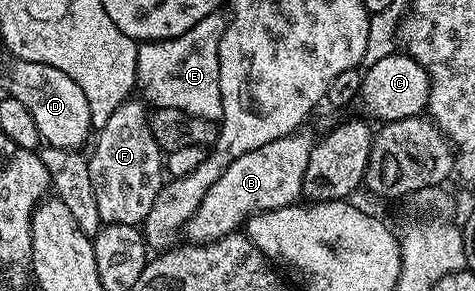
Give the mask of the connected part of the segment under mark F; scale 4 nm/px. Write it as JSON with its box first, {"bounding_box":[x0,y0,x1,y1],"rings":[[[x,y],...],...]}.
{"bounding_box":[88,99,164,226],"rings":[[[127,99],[120,107],[116,107],[116,111],[112,111],[108,123],[104,123],[93,138],[94,150],[88,153],[92,191],[96,191],[96,208],[100,210],[102,222],[108,225],[141,226],[148,211],[152,211],[152,203],[156,203],[156,195],[164,184],[164,154],[152,135],[150,113],[141,100],[134,100]]]}

